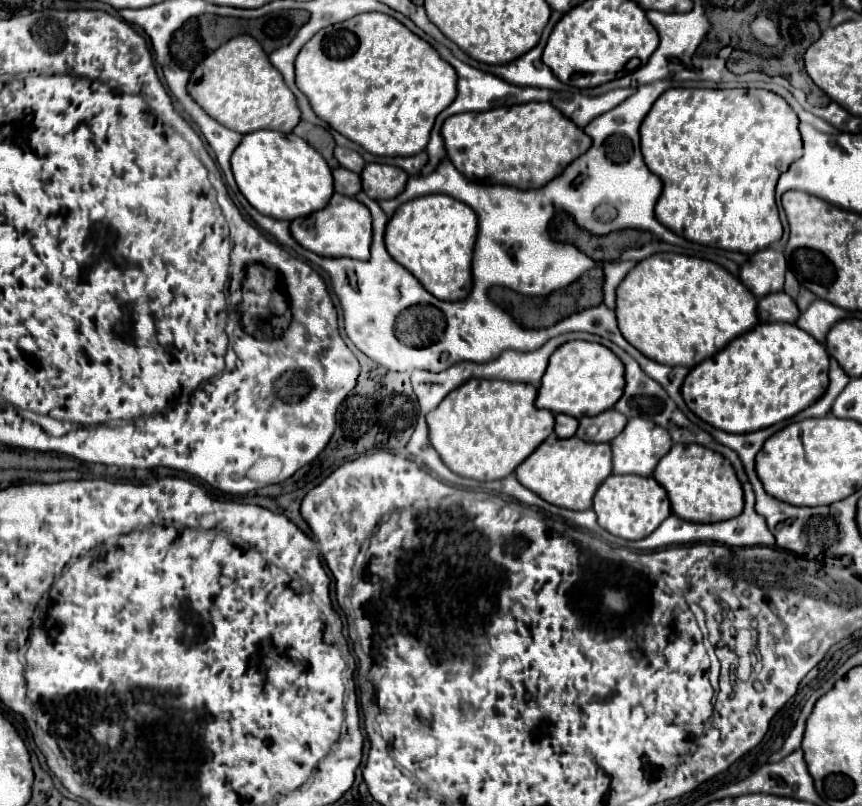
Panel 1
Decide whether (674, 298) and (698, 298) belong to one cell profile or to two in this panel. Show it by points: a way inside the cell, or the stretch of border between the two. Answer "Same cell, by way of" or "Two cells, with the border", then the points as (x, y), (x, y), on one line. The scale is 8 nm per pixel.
Same cell, by way of (691, 315), (700, 307)

